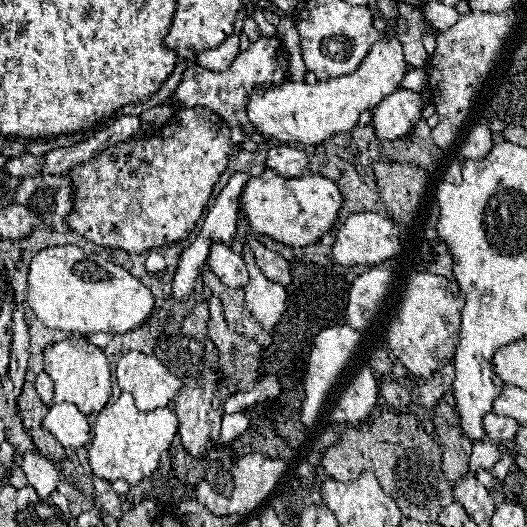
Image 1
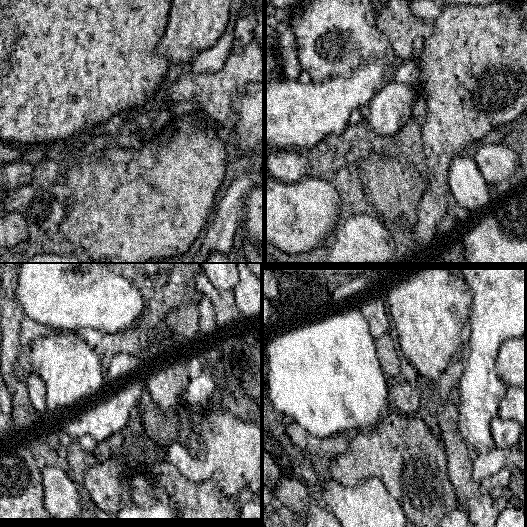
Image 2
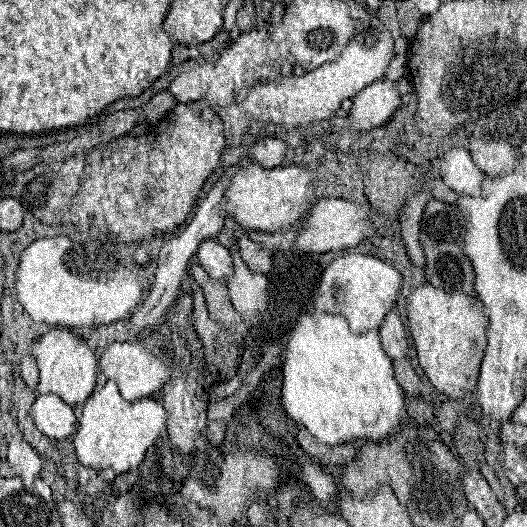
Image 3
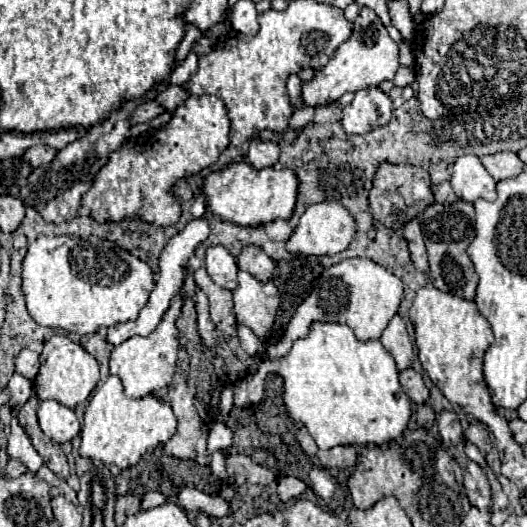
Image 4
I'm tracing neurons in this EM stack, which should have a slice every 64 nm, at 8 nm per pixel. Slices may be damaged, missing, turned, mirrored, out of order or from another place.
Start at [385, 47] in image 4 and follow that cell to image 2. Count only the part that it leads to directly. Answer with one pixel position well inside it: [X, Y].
[282, 114]

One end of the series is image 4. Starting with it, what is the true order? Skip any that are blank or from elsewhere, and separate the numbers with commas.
4, 3, 1, 2

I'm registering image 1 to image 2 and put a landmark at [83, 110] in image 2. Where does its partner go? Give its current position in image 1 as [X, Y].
[85, 105]

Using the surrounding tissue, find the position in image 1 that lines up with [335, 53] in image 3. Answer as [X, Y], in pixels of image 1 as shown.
[350, 63]

